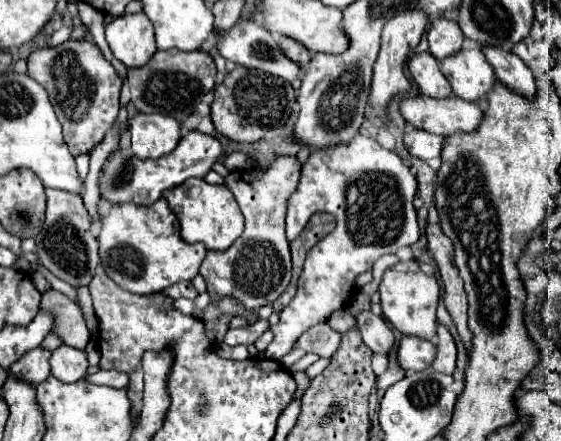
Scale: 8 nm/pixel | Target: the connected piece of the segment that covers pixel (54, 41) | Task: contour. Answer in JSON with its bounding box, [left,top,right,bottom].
[48,26,72,47]

